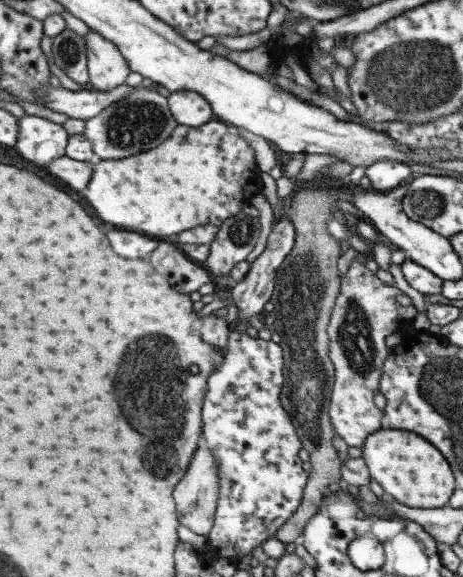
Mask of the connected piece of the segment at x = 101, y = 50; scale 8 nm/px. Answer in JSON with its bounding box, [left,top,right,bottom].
[85,29,132,92]

